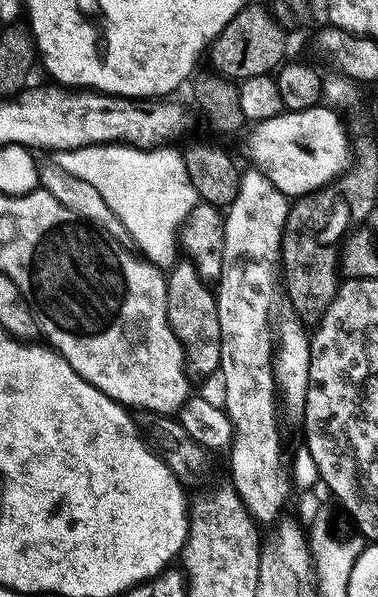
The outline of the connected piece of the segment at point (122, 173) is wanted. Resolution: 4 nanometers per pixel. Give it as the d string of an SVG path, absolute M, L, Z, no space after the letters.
M116 143L64 149L53 157L60 169L85 179L85 183L93 183L101 191L101 199L121 219L130 240L139 244L142 256L164 271L177 260L179 226L201 200L190 181L184 154L171 148L175 147L136 149Z

